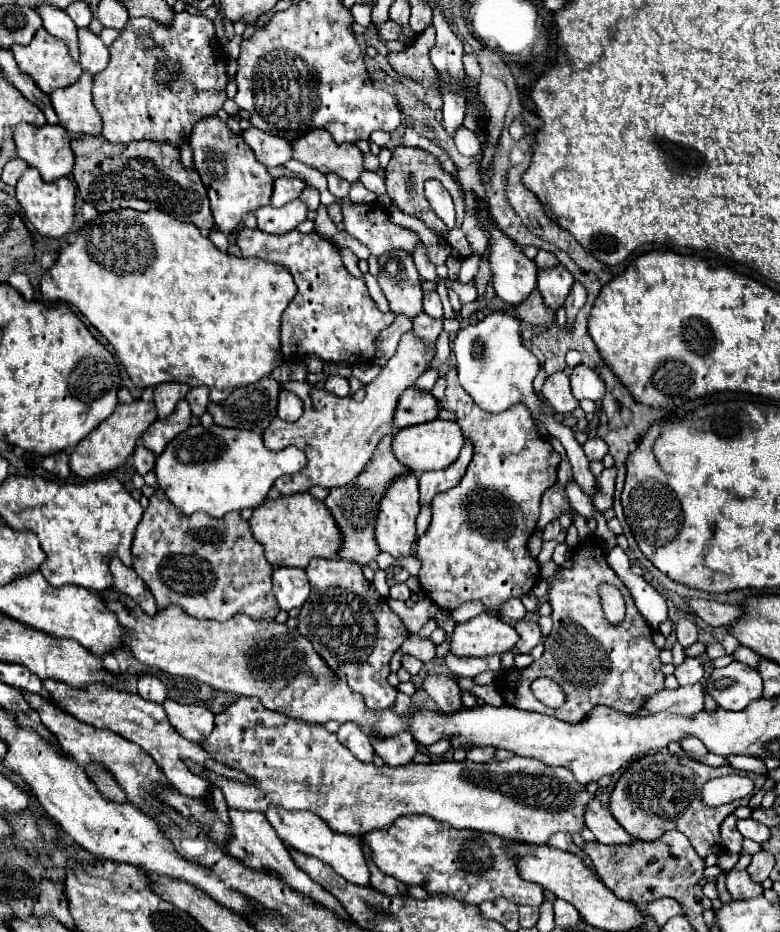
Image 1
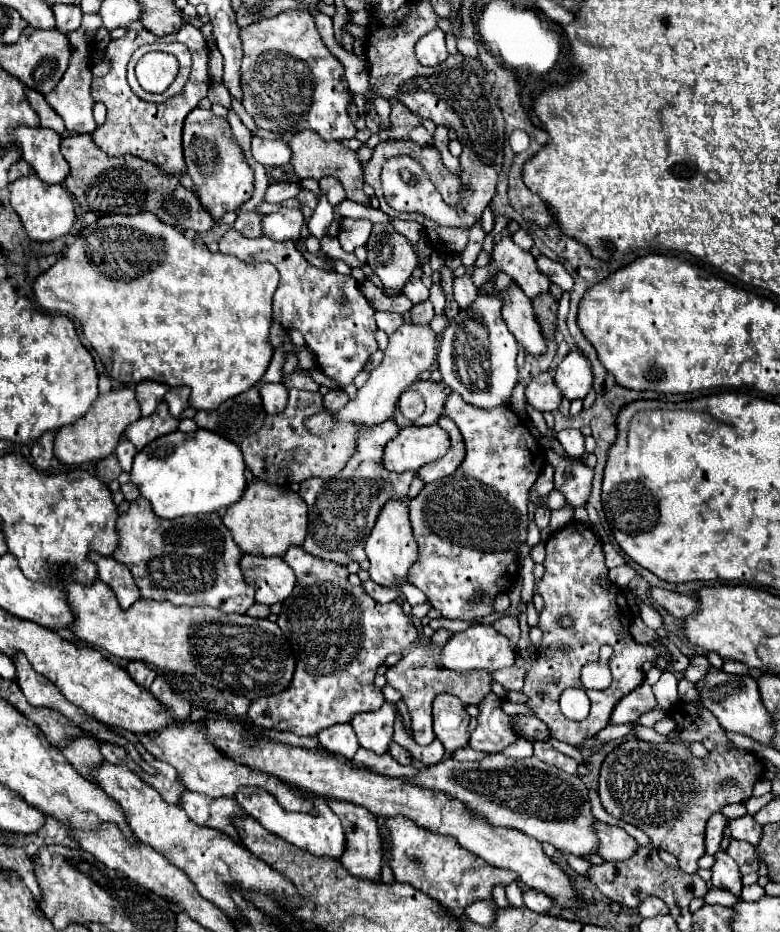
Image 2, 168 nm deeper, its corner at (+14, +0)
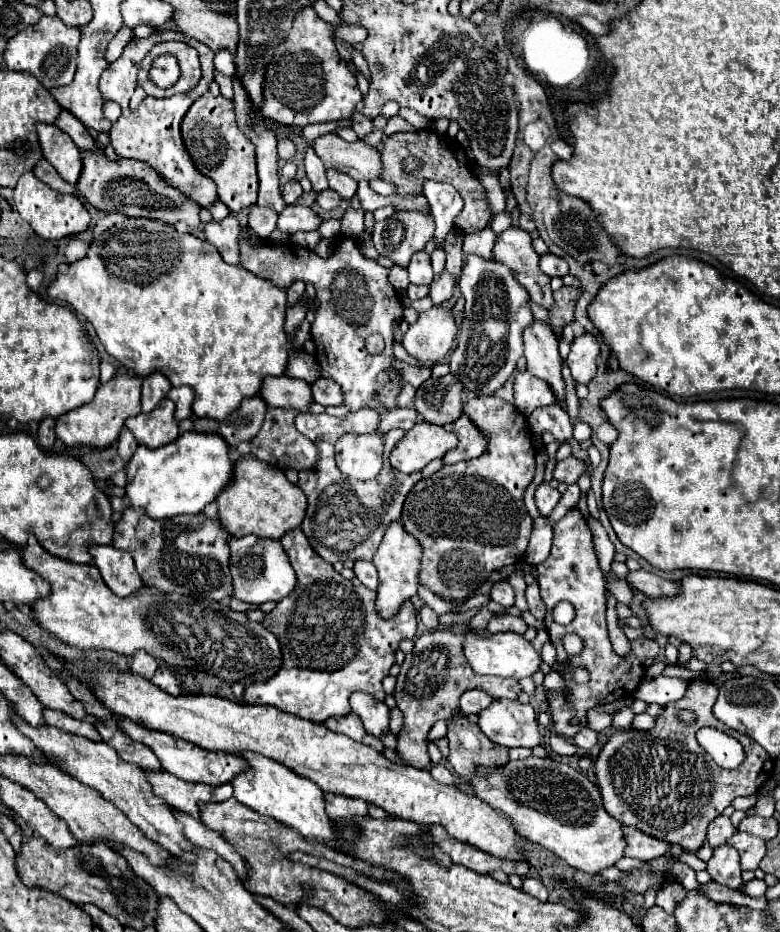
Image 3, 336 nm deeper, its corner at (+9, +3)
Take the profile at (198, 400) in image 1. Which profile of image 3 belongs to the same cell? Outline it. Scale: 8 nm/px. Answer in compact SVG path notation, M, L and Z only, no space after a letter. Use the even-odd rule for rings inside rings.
M172 387L168 399L172 399L176 403L176 421L182 421L192 415L194 391L190 387Z

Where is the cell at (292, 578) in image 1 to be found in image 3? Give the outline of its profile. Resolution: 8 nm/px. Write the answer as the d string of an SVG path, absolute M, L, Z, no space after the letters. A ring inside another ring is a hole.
M246 535L246 537L230 537L228 545L230 545L230 577L236 599L246 603L280 601L294 589L296 575L280 541Z

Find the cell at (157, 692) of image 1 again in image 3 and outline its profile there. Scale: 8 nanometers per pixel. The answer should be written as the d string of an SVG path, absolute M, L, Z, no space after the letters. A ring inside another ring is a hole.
M136 651L132 657L132 663L130 663L130 673L140 675L144 679L152 679L156 667L158 667L158 663L156 663L156 659L152 659L152 655L146 655L146 651Z

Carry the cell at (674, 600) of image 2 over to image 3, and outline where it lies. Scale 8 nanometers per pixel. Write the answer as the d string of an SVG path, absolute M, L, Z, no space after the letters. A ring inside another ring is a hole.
M640 569L640 571L630 571L630 573L626 575L626 579L628 579L628 583L630 583L634 589L642 591L642 593L648 595L648 597L672 597L672 595L678 593L678 583L666 581L666 579L662 579L662 577L654 575L654 573L644 571L644 569Z

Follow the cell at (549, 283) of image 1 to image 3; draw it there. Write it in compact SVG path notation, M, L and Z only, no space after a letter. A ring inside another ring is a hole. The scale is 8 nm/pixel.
M510 227L502 231L494 243L494 257L518 271L518 281L528 289L532 301L540 307L550 309L554 305L550 277L538 267L540 255L532 247L532 237L520 227Z

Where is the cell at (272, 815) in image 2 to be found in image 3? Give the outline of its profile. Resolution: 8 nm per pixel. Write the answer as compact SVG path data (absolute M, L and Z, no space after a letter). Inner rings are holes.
M248 751L242 757L246 759L248 769L230 781L234 787L236 801L240 801L242 805L250 807L252 811L260 815L272 817L280 821L282 825L296 829L306 839L316 839L322 843L336 843L332 821L324 811L324 793L316 783L312 783L306 777L294 775L294 771L290 771L288 767L274 763L272 759L266 759L264 755L254 755Z

